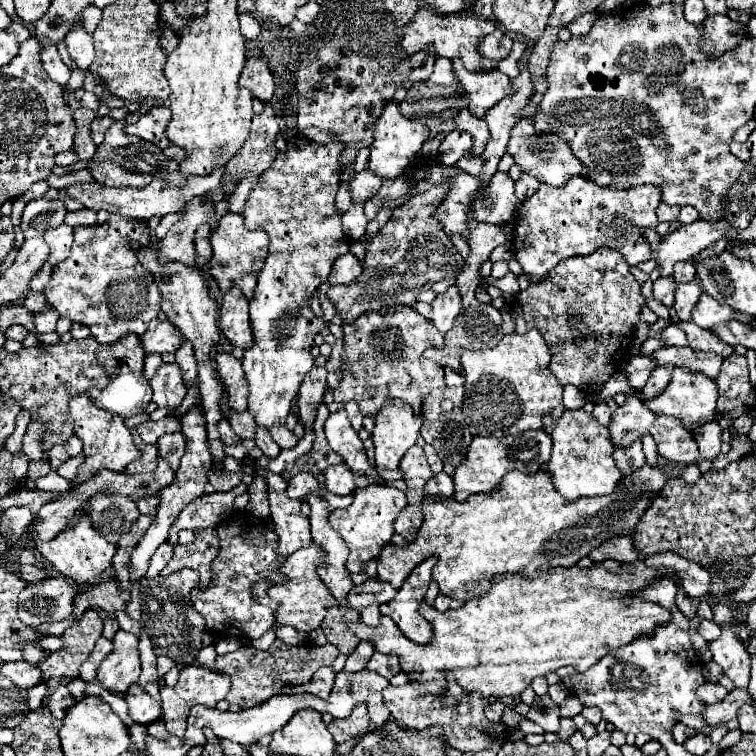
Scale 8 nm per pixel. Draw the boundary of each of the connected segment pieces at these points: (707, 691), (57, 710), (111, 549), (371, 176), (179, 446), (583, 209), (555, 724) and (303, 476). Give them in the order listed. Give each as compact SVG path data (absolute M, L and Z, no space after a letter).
M703 683L699 687L699 699L703 699L703 703L707 703L707 705L721 703L727 693L729 691L723 685L719 685L719 683Z
M59 685L53 693L49 693L45 699L43 699L43 705L57 717L57 719L63 719L67 715L67 709L71 705L75 705L75 699L71 697L71 693L67 691L65 685Z
M81 511L81 513L75 513L75 523L73 523L69 529L61 531L61 533L59 533L57 537L53 537L51 541L41 541L35 531L31 533L31 539L33 539L35 547L37 547L37 551L39 551L59 573L63 573L65 577L73 579L73 581L79 583L79 585L81 585L81 583L91 583L93 579L97 579L97 577L111 565L111 559L113 559L113 555L115 555L115 551L117 551L117 545L107 543L107 541L93 529L91 517L89 517L87 511L85 511L85 513L83 513L83 511Z
M359 171L351 181L351 197L353 201L369 201L381 187L381 177L373 171Z
M175 431L175 433L167 433L163 435L159 441L157 441L157 447L159 447L159 453L169 461L171 469L175 471L179 467L179 459L183 457L185 453L185 447L187 447L187 439L181 431Z
M571 177L563 187L555 189L549 187L547 183L541 183L535 195L525 199L519 207L519 213L515 217L515 233L513 233L513 255L521 263L523 273L531 277L531 283L541 283L543 277L561 261L569 257L579 257L579 255L591 255L601 247L615 249L619 251L629 267L637 267L643 261L651 259L651 249L649 241L645 237L645 229L655 229L657 227L657 215L655 209L659 207L661 193L655 189L655 185L639 185L635 189L627 191L617 191L617 189L601 189L593 181L585 177Z
M549 695L535 697L535 701L527 713L527 719L541 725L545 731L557 733L559 731L559 705L555 705Z
M301 471L289 479L287 495L295 499L303 499L307 493L313 493L317 489L319 489L319 479L309 471Z

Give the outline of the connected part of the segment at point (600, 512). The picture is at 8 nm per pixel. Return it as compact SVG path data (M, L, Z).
M645 463L641 469L633 469L631 475L623 477L619 481L619 489L615 489L611 495L579 497L575 501L567 501L555 489L549 471L537 471L529 475L525 475L523 471L511 471L503 477L499 489L473 494L465 503L459 503L455 499L447 501L425 499L423 523L419 527L415 541L403 549L387 545L377 561L377 577L379 581L387 581L395 589L399 589L415 565L435 555L437 563L433 567L433 579L439 583L441 593L459 601L469 601L473 597L485 595L495 583L495 579L503 577L505 573L517 571L533 573L533 571L547 571L553 567L573 567L581 557L589 555L591 549L599 547L603 541L631 535L643 513L651 507L651 501L663 491L667 479L669 479L667 471L661 465L651 467Z

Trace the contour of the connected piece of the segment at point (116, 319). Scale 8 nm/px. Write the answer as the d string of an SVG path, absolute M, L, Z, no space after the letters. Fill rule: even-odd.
M111 215L103 225L75 227L73 231L75 241L71 255L53 267L51 281L43 291L47 303L59 313L59 317L87 325L99 343L115 343L127 333L143 335L161 311L159 289L151 273L139 265L133 253L141 243L143 225L127 221L127 217Z

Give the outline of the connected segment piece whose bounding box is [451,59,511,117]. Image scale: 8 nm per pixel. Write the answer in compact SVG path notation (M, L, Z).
M451 59L457 81L467 93L469 111L475 117L483 117L495 103L499 103L505 95L509 95L509 77L493 71L491 75L477 75L465 69L461 59Z

